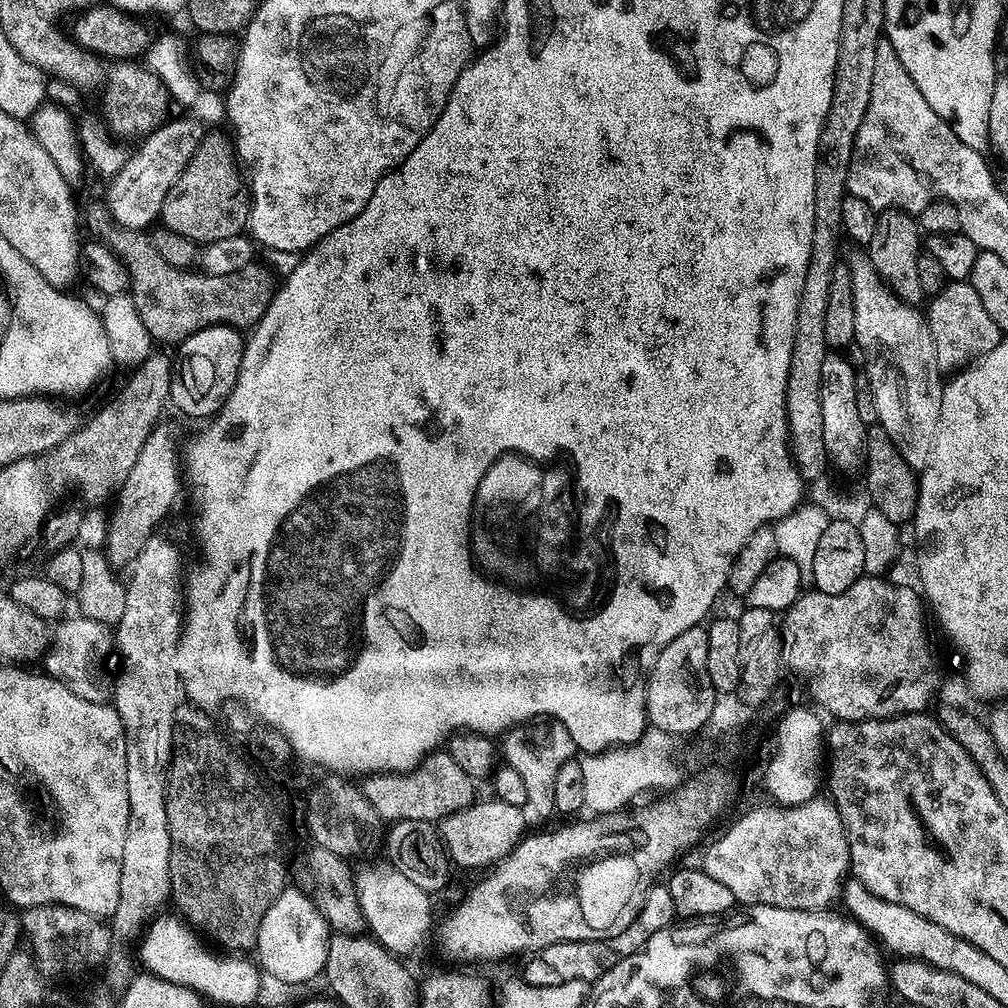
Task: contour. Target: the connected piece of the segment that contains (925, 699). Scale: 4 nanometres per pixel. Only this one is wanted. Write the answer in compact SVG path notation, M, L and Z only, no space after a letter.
M863 575L842 594L822 594L815 590L808 590L799 596L788 611L783 613L784 628L782 627L782 641L784 648L784 659L787 671L793 672L798 679L804 683L808 696L813 700L811 703L817 709L825 708L830 715L836 716L837 721L841 720L888 720L891 716L907 716L909 714L920 714L932 700L936 687L940 684L940 672L936 669L936 656L932 653L932 644L928 641L928 634L924 630L924 610L920 606L922 596L919 591L912 588L903 588L900 584L891 584L888 578L883 575Z

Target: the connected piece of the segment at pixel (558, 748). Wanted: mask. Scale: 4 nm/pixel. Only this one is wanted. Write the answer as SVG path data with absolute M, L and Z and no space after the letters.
M540 718L535 722L518 724L503 733L502 760L522 778L526 785L526 802L524 817L529 826L540 824L554 816L554 782L558 778L558 770L567 760L577 755L578 749L574 738L570 738L570 730L556 718Z

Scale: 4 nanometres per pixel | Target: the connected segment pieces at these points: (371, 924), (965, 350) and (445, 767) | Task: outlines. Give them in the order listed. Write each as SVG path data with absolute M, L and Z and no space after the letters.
M387 862L358 868L353 880L364 923L373 939L401 958L418 953L425 946L432 928L431 895Z
M953 280L935 293L927 301L926 319L930 334L934 338L938 366L942 370L958 370L971 364L976 357L992 352L1002 339L998 322L994 322L994 318L986 314L986 306L982 306L978 290L968 280Z
M446 750L425 756L423 762L408 772L373 772L363 777L362 796L387 822L398 820L431 820L439 822L450 814L468 808L477 799L477 781L458 767Z

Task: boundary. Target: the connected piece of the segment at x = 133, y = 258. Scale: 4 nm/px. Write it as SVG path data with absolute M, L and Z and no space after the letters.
M103 203L83 209L82 220L88 223L95 239L105 244L120 259L128 271L128 286L138 317L146 326L153 341L179 346L188 336L212 324L228 324L231 328L251 330L259 324L274 295L272 276L259 263L238 270L234 274L210 276L203 271L187 272L171 264L156 249L147 231L127 228L116 221Z

